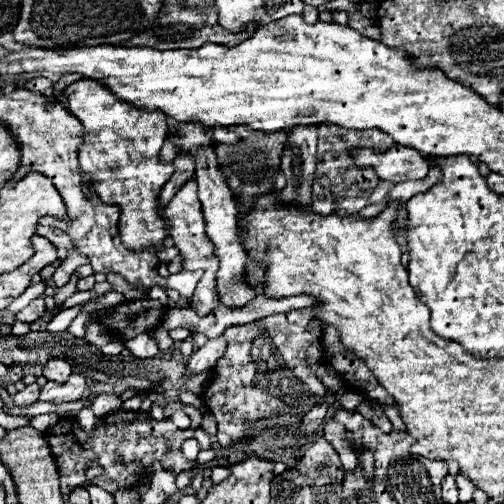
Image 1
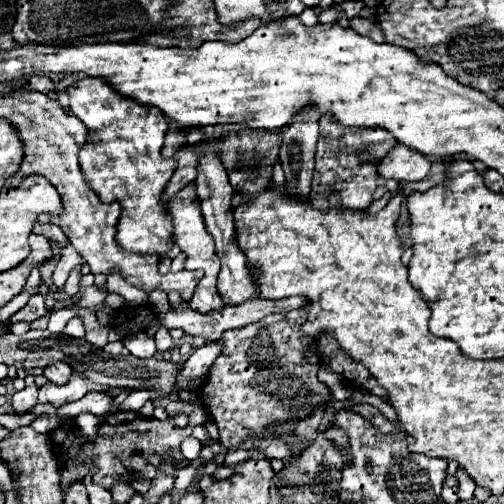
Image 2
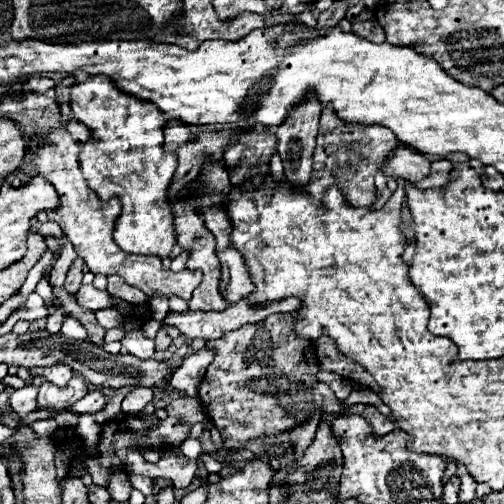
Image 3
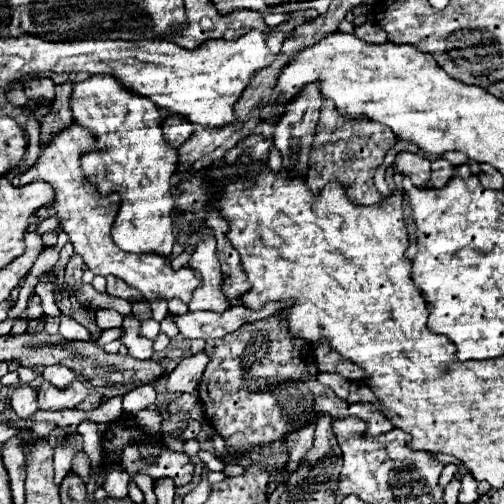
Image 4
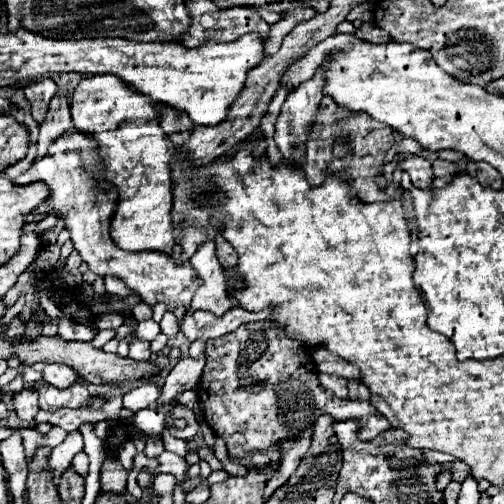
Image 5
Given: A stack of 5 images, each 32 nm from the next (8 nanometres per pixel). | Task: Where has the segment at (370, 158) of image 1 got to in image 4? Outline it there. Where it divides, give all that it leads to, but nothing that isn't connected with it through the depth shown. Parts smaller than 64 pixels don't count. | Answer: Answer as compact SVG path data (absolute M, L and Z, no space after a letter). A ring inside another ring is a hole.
M400 152L394 160L394 166L398 172L408 174L414 186L422 186L430 178L430 160L420 156L420 154L410 154L410 152Z

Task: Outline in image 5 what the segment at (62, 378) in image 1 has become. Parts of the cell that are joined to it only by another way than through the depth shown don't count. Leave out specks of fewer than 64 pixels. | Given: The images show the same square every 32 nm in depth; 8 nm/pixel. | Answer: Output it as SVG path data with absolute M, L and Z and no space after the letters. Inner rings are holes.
M48 364L48 366L44 368L44 380L46 380L48 384L56 386L56 388L68 388L68 386L72 386L72 384L78 380L78 376L76 376L76 372L72 372L72 368L68 368L68 366Z

